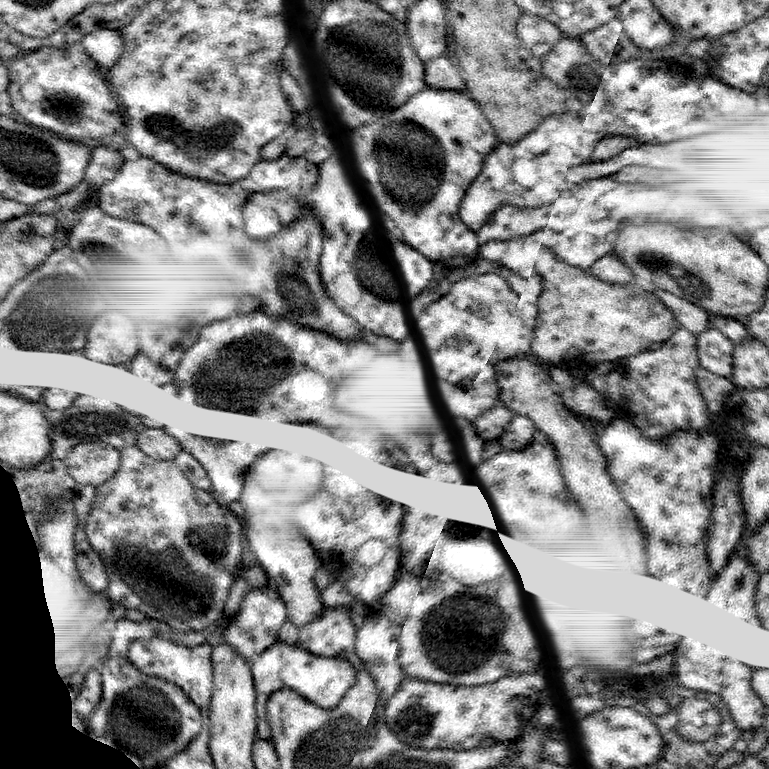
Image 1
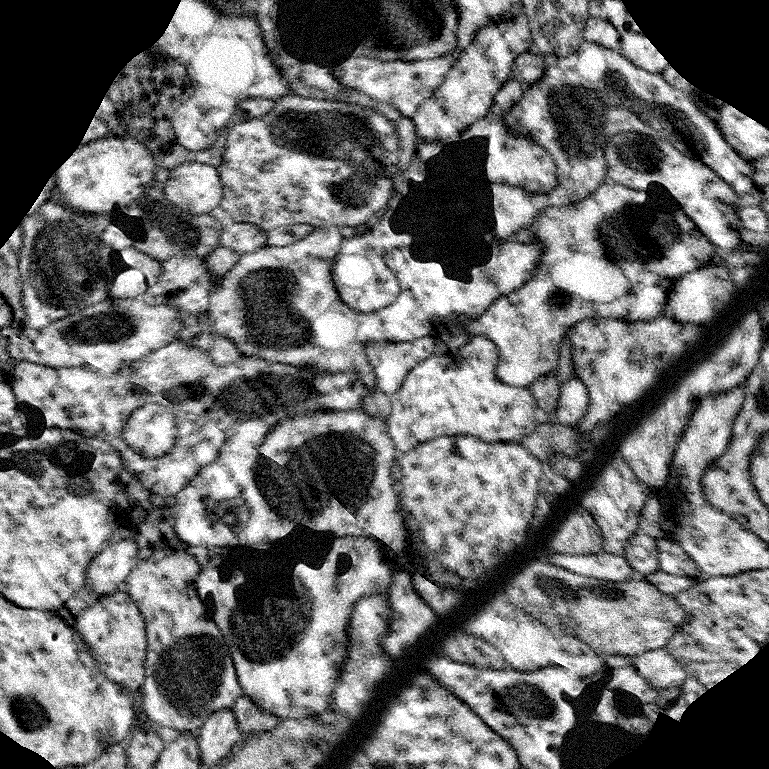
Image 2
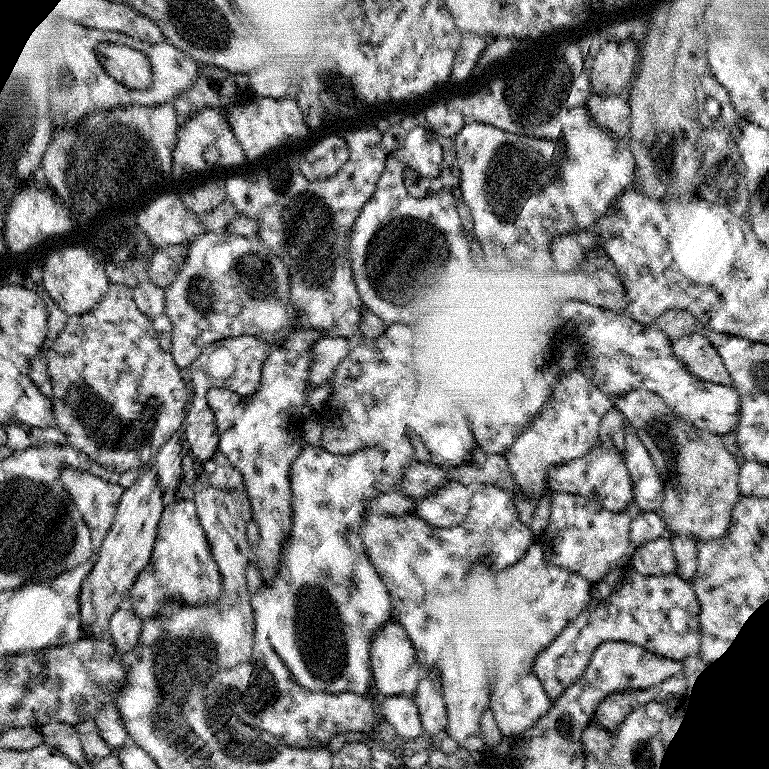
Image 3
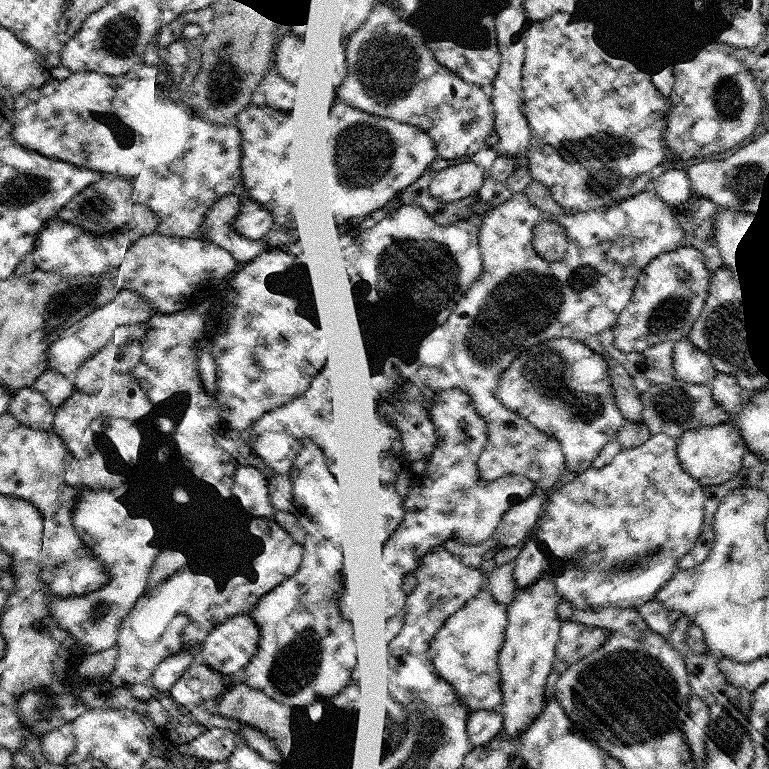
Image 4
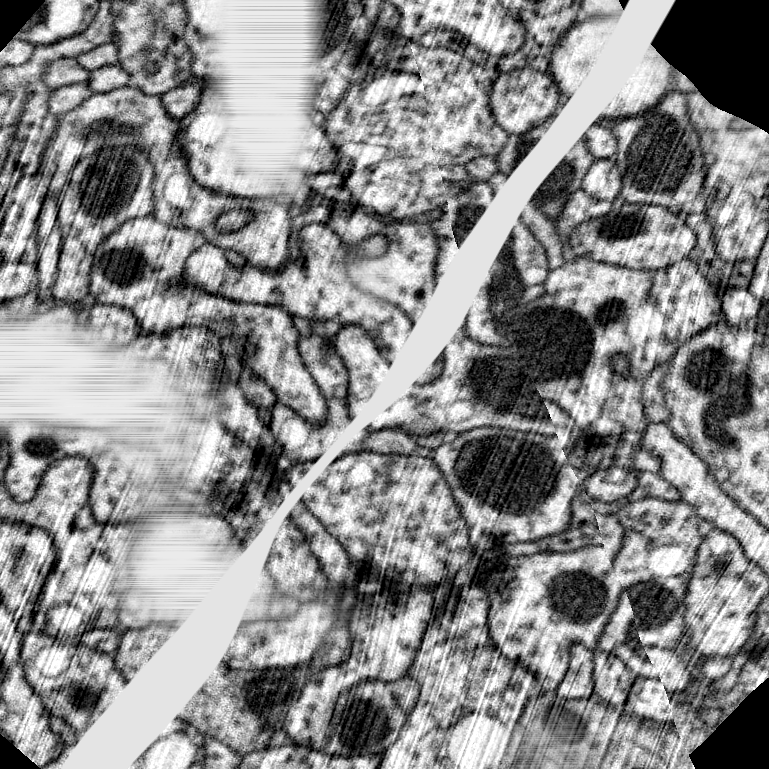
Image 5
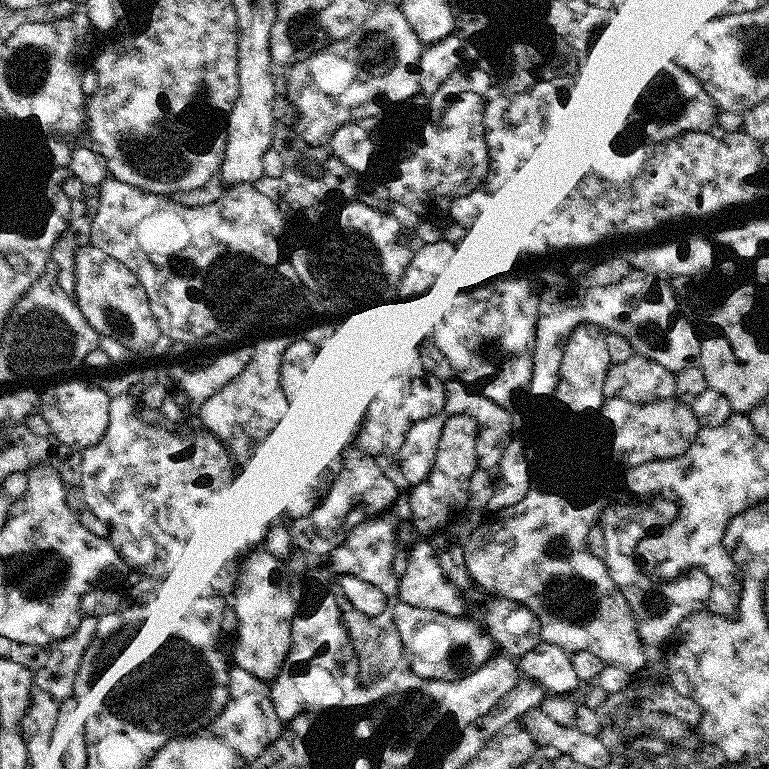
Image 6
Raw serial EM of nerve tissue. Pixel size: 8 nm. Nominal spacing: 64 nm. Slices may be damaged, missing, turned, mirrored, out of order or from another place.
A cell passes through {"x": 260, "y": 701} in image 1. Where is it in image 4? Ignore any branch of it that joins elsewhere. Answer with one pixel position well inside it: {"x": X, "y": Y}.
{"x": 464, "y": 650}

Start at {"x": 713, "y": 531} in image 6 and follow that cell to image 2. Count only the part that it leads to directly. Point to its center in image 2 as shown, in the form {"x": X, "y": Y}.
{"x": 721, "y": 545}

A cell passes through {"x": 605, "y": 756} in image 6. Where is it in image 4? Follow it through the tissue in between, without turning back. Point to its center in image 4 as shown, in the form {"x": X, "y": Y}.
{"x": 215, "y": 744}

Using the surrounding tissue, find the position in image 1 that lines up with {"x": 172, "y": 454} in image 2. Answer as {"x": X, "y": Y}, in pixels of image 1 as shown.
{"x": 293, "y": 204}

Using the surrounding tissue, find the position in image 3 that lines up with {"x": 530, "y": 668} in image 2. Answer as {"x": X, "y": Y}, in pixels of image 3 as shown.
{"x": 737, "y": 394}

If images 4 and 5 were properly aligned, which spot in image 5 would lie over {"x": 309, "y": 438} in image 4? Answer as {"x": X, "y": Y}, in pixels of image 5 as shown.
{"x": 320, "y": 413}

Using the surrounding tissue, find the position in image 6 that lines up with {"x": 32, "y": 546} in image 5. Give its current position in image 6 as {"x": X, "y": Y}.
{"x": 738, "y": 539}

